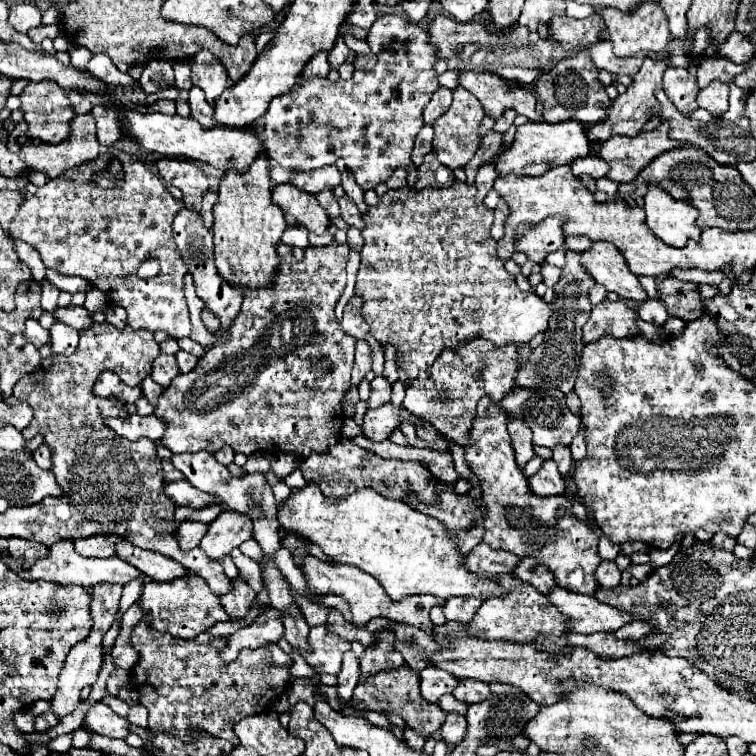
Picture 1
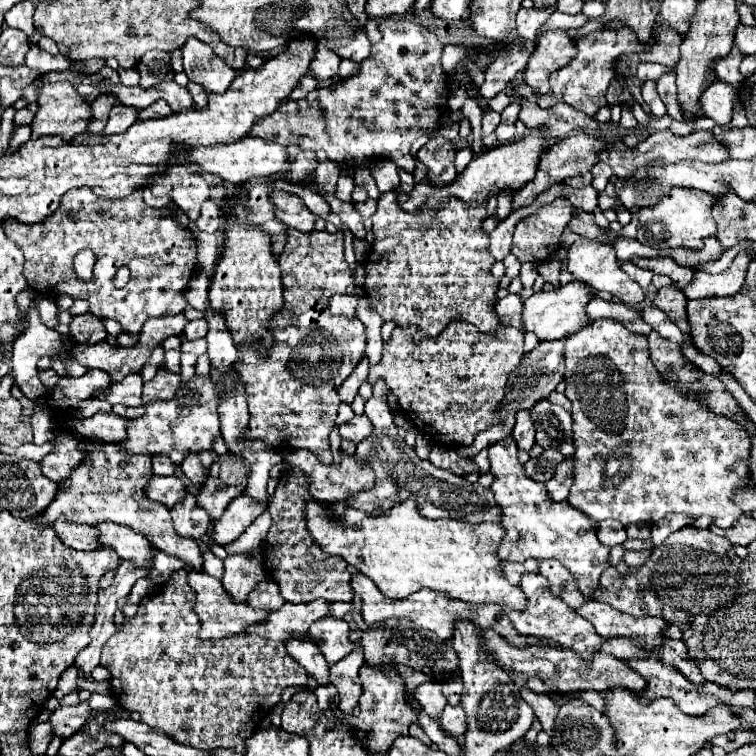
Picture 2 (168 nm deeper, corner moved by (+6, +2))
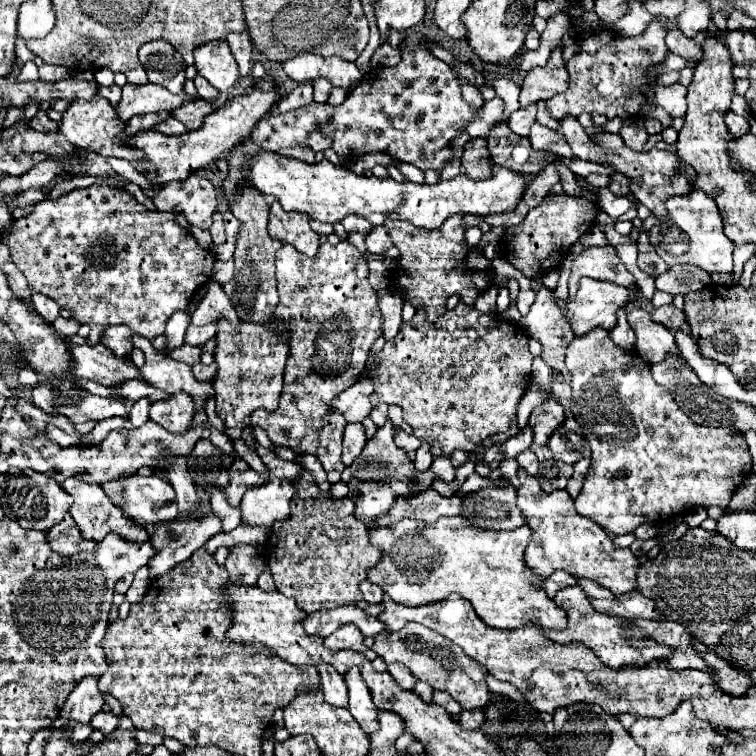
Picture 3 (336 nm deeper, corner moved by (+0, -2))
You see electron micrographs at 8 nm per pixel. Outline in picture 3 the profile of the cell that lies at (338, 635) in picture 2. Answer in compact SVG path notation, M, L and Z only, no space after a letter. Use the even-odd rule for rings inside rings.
M343 624L339 630L335 630L331 636L325 638L325 646L329 650L355 650L365 652L363 634L353 624Z

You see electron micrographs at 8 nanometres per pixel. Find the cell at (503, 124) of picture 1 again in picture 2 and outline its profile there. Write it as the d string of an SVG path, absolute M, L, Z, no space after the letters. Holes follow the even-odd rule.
M505 118L505 120L501 120L499 126L497 126L497 130L495 130L495 134L497 134L497 140L499 140L499 142L509 142L509 140L513 140L513 138L515 138L513 118Z

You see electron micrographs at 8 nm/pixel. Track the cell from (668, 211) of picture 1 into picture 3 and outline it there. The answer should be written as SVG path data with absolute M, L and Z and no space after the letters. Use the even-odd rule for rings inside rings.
M691 192L689 208L683 208L683 202L675 198L667 200L669 216L661 220L655 228L649 230L651 244L655 246L657 254L663 258L667 266L675 264L693 264L703 268L705 272L733 272L733 248L731 240L727 240L723 232L723 218L717 210L717 204L705 192Z

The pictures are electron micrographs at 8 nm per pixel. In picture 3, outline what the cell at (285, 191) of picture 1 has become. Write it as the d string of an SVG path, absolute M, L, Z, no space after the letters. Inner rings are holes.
M279 202L271 204L269 234L281 242L293 244L309 258L319 250L319 234L311 230L309 216L303 212L285 212Z

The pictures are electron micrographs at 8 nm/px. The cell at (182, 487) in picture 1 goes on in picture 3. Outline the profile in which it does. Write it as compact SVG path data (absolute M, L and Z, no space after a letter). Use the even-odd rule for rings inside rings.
M125 476L119 480L109 480L101 484L103 492L109 496L109 500L123 508L123 512L127 512L129 518L137 520L139 524L147 526L147 524L159 524L159 522L169 522L175 520L179 510L175 504L175 492L171 488L171 484L167 484L167 480L159 478L159 476Z

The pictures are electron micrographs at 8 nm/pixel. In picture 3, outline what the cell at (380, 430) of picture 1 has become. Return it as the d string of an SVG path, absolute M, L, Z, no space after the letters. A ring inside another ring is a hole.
M347 424L343 436L343 464L351 466L351 462L361 454L365 446L365 430L361 424Z

